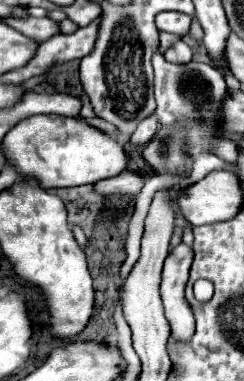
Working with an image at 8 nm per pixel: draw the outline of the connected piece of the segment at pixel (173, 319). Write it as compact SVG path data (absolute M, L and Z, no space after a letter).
M180 242L164 262L160 284L160 296L172 328L172 338L182 342L190 340L190 336L194 334L194 316L190 306L184 302L184 288L188 282L192 258L194 250L188 244Z

